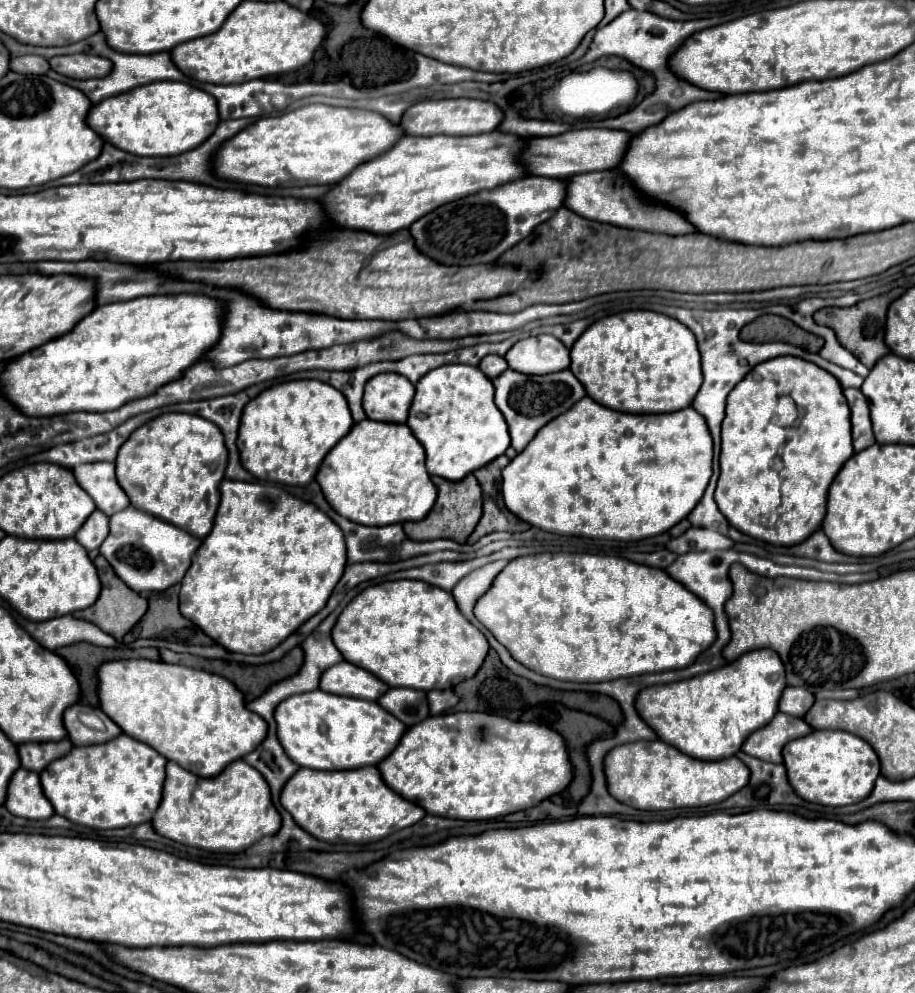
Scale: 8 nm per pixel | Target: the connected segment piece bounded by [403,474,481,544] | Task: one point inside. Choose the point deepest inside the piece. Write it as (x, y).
(458, 508)

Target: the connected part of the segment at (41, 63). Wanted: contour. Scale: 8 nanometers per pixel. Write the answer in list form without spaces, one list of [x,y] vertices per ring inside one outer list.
[[[19,56],[11,58],[11,70],[19,74],[47,74],[51,66],[43,56]]]

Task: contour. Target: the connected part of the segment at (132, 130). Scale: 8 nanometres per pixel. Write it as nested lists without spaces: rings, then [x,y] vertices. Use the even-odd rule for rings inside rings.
[[[153,82],[149,86],[139,86],[137,90],[129,90],[129,94],[119,94],[107,98],[105,102],[99,102],[89,110],[87,122],[105,142],[117,146],[119,150],[129,150],[129,154],[173,156],[193,150],[195,146],[205,142],[205,138],[209,138],[219,124],[219,110],[217,110],[217,100],[211,94],[187,82]]]

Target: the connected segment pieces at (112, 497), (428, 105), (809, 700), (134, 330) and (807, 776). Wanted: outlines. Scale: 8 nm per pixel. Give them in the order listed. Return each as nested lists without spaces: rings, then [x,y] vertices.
[[[93,462],[93,466],[77,466],[73,470],[79,486],[93,498],[97,510],[105,516],[113,516],[129,506],[127,494],[121,490],[115,478],[113,462]]]
[[[455,98],[455,100],[427,100],[413,104],[401,120],[401,126],[407,130],[409,136],[433,136],[433,134],[451,134],[451,136],[469,136],[469,134],[483,134],[495,130],[503,122],[503,112],[499,106],[487,100],[473,100],[473,98]]]
[[[785,688],[779,702],[779,710],[791,716],[805,716],[813,704],[815,704],[815,696],[809,690]]]
[[[173,294],[173,296],[139,296],[127,302],[113,302],[113,304],[105,304],[105,306],[97,306],[97,310],[93,310],[93,314],[85,316],[85,320],[81,320],[73,332],[65,334],[63,338],[55,338],[53,342],[45,342],[45,346],[39,346],[37,350],[29,350],[21,356],[17,356],[15,360],[7,362],[5,372],[1,374],[1,382],[3,382],[3,392],[5,396],[15,404],[21,406],[21,410],[25,410],[25,414],[67,414],[67,412],[109,412],[109,410],[117,410],[117,406],[123,406],[125,402],[131,400],[139,400],[145,398],[149,394],[153,394],[157,388],[161,388],[163,384],[169,384],[173,380],[179,380],[193,364],[197,364],[221,338],[223,334],[223,322],[225,322],[225,314],[227,314],[227,304],[223,300],[205,296],[205,294]]]
[[[815,730],[789,742],[783,750],[783,760],[793,790],[803,800],[823,806],[847,806],[865,800],[881,772],[879,756],[871,744],[841,730]]]

